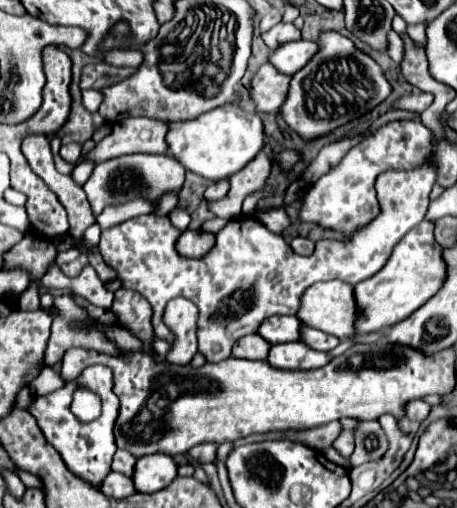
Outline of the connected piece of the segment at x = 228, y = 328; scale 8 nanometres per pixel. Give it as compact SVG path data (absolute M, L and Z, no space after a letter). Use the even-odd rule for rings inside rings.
M434 166L380 174L376 180L378 202L382 206L378 218L356 230L348 240L318 240L318 248L312 256L296 254L280 234L270 232L254 216L230 220L216 234L216 246L202 258L180 258L174 250L180 232L170 224L168 216L156 214L138 216L102 232L98 248L102 260L116 270L122 288L132 288L150 302L154 310L152 326L157 337L172 342L172 332L163 322L164 308L172 298L184 296L194 302L200 310L198 350L208 362L220 362L230 358L234 342L246 334L254 334L264 318L274 314L296 314L302 292L314 282L344 280L354 286L374 276L388 262L400 238L422 222L434 182Z

